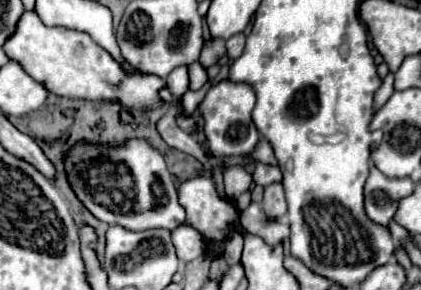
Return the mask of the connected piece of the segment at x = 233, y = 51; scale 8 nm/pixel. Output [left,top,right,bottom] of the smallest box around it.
[227,33,245,59]

